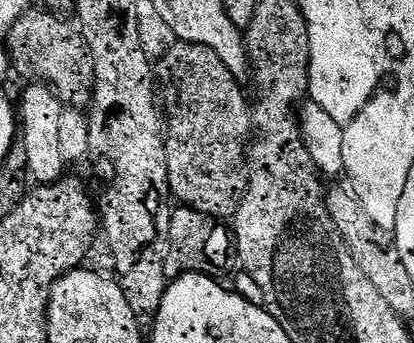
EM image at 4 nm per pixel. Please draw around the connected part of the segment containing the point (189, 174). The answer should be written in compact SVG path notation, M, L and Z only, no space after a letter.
M181 40L172 44L176 45L170 46L164 57L164 65L176 88L176 102L172 105L172 114L166 117L164 139L168 156L168 187L171 196L176 196L181 206L197 209L217 219L228 219L235 214L238 198L246 189L246 146L250 141L248 132L251 134L254 129L254 113L248 110L248 101L240 90L243 89L241 82L226 71L226 63L222 63L210 47Z

